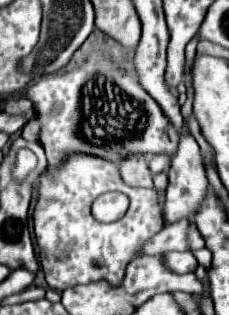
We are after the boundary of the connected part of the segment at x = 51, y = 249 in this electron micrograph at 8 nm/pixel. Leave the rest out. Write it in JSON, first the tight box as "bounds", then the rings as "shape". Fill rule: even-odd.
{"bounds":[34,155,164,291],"shape":[[[74,155],[74,159],[70,159],[70,163],[64,165],[86,167],[66,175],[62,183],[58,181],[58,171],[52,173],[48,169],[40,177],[40,197],[34,211],[34,231],[40,245],[40,265],[46,283],[56,291],[64,291],[68,285],[96,283],[100,279],[116,287],[122,283],[128,263],[140,253],[144,243],[164,227],[158,193],[154,189],[136,189],[126,183],[122,185],[116,167],[112,167],[114,163],[106,163],[106,159]],[[60,185],[64,187],[64,193],[58,193]],[[106,191],[124,191],[130,197],[130,207],[124,219],[114,223],[100,223],[92,217],[92,201]],[[58,223],[62,231],[58,231]]]}

